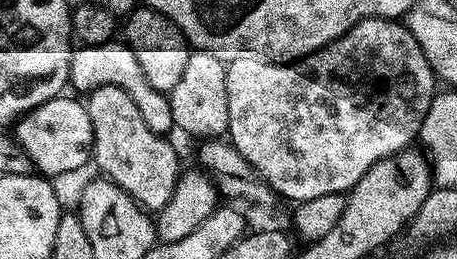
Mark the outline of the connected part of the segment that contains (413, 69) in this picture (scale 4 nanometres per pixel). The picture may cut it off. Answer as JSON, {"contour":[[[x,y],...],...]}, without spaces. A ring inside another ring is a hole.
{"contour":[[[395,18],[356,19],[342,34],[336,35],[330,42],[324,43],[323,47],[306,53],[294,62],[269,62],[268,57],[248,48],[229,48],[224,56],[227,57],[221,60],[221,99],[225,105],[225,132],[227,128],[229,143],[239,151],[241,158],[245,158],[245,162],[249,162],[255,175],[272,193],[279,195],[280,192],[287,200],[303,200],[306,196],[321,191],[334,176],[339,176],[346,168],[353,167],[362,158],[363,152],[377,152],[373,154],[381,156],[395,155],[393,153],[403,149],[414,138],[418,128],[420,131],[437,94],[434,70],[422,56],[421,48],[417,46],[406,23]]]}

